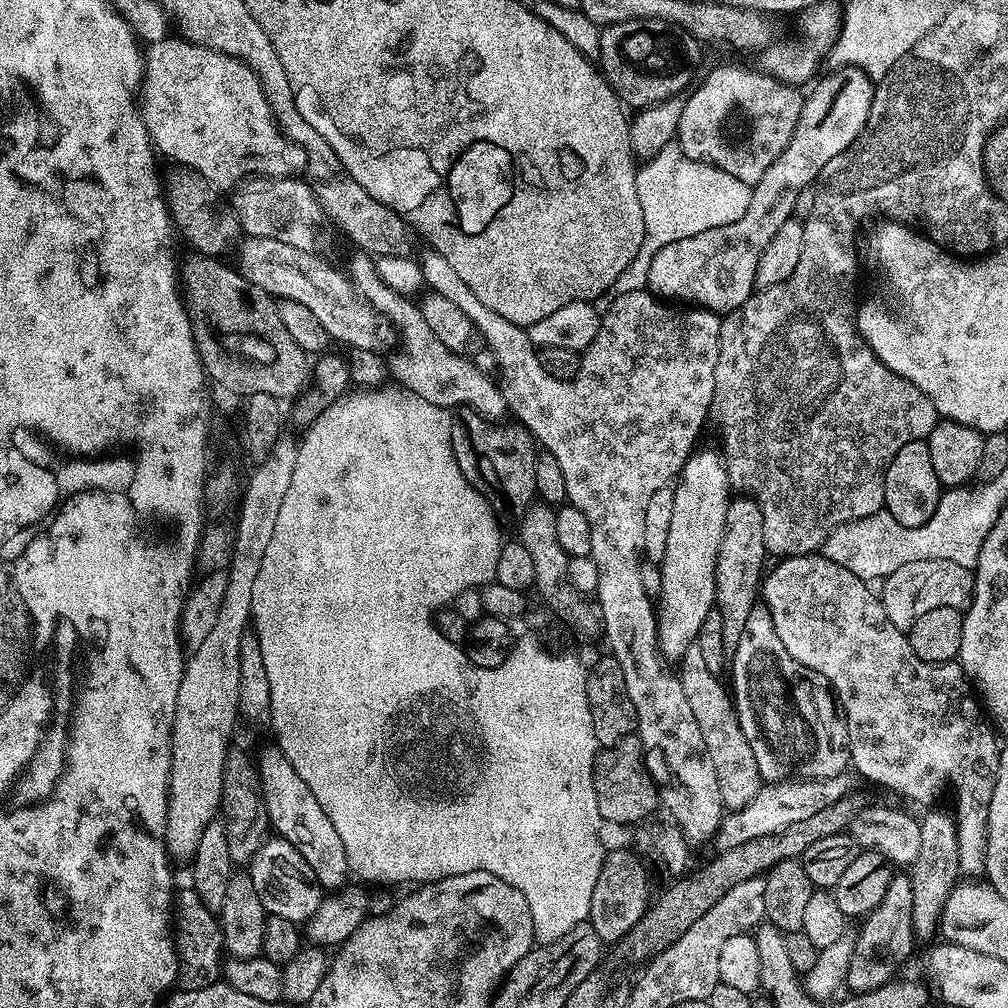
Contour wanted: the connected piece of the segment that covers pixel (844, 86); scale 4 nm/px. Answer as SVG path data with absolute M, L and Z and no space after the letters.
M859 67L840 68L836 71L829 71L828 77L813 90L812 93L807 93L804 96L804 105L802 106L802 114L798 118L798 126L794 126L794 134L790 138L790 142L786 146L786 150L782 150L782 154L778 154L778 158L770 166L770 170L766 170L766 174L762 174L762 178L756 184L751 185L752 197L750 198L750 206L746 206L746 214L742 218L738 218L738 222L727 224L726 226L714 226L714 230L702 230L702 234L694 234L690 238L682 238L678 242L670 242L670 246L662 246L662 250L658 250L658 254L654 254L654 258L650 262L650 274L646 285L647 291L651 292L657 298L663 298L668 302L680 302L676 300L688 300L689 305L697 308L706 308L710 312L717 314L727 314L733 312L738 306L742 306L751 298L754 289L756 288L756 275L758 274L758 258L762 258L762 250L766 250L767 244L770 243L770 238L774 238L774 233L782 227L782 222L793 219L796 211L796 199L803 188L809 187L820 175L822 166L826 166L826 162L830 162L830 158L834 158L838 154L842 154L842 150L846 150L852 145L859 133L862 125L866 122L866 118L870 114L870 106L872 105L872 94L874 84L869 79L867 73Z

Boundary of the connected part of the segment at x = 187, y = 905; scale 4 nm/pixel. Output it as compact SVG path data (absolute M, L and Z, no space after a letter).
M185 886L174 896L174 912L178 923L174 928L174 943L178 958L178 974L176 979L179 987L184 990L198 990L217 983L222 976L222 957L225 955L223 930L217 913L211 912L198 898L195 888Z

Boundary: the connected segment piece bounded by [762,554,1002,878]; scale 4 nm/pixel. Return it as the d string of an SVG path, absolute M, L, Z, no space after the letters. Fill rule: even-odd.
M822 554L785 556L775 562L777 564L773 568L771 565L767 569L762 580L763 607L768 609L770 618L774 622L774 630L778 634L778 638L782 638L782 646L786 646L790 658L802 662L802 666L818 673L834 693L835 699L842 709L844 722L848 726L848 755L851 767L853 769L856 767L872 783L881 784L882 787L890 788L898 795L905 796L908 800L917 800L920 804L930 803L949 784L952 787L952 796L956 799L954 815L956 817L956 829L958 830L958 866L965 877L983 877L984 863L986 862L986 834L988 833L990 794L994 792L994 782L996 781L996 771L1000 765L1002 744L994 731L993 725L982 715L981 705L978 703L977 697L970 691L970 681L965 676L964 669L956 662L931 664L922 658L918 658L918 654L914 654L914 650L910 646L905 629L894 626L894 622L890 622L890 618L886 618L886 610L883 602L880 601L879 595L868 589L871 587L865 580L850 574L850 570L846 570L846 566L838 566L838 562L830 562L830 558L826 558Z

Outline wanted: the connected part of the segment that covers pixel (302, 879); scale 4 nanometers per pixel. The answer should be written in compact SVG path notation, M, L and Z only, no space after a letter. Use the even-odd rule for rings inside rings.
M279 838L265 839L258 854L254 854L250 861L250 875L268 916L307 922L314 910L318 910L322 889L309 875L306 858L302 858L302 854L298 854L290 842Z

